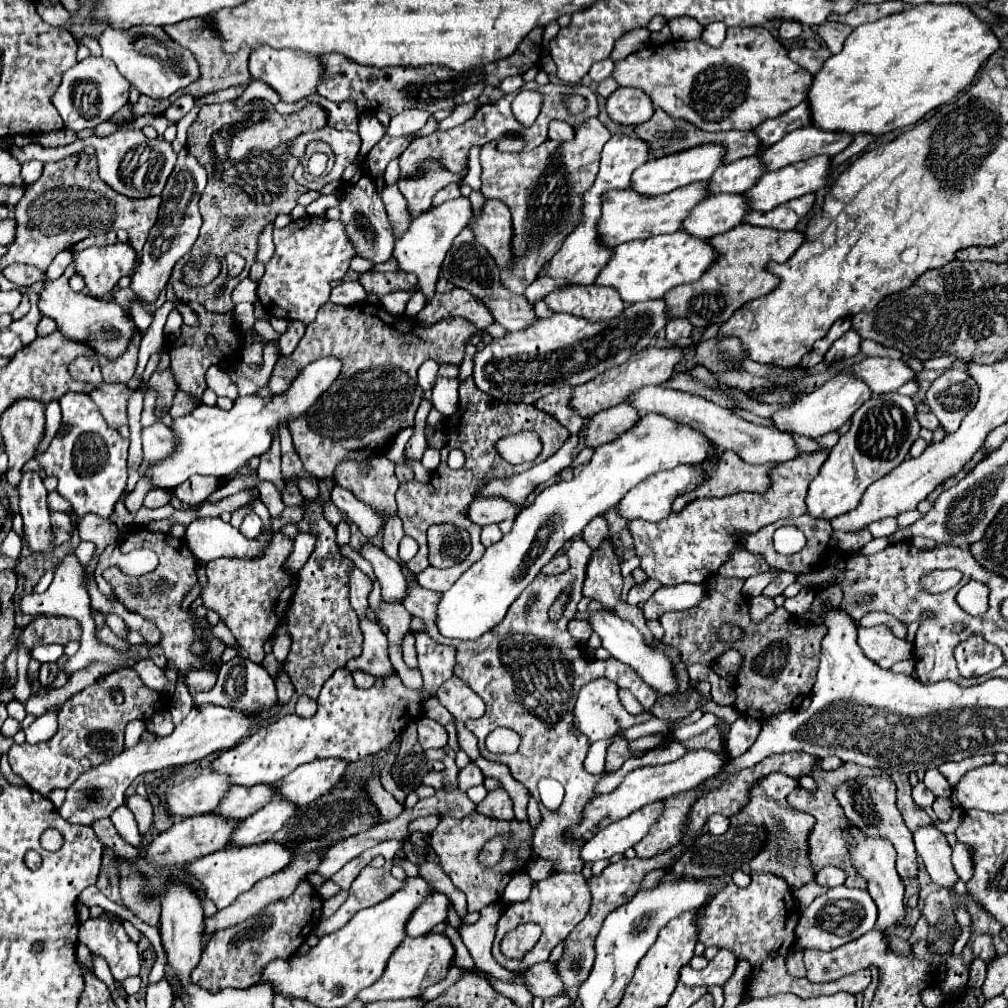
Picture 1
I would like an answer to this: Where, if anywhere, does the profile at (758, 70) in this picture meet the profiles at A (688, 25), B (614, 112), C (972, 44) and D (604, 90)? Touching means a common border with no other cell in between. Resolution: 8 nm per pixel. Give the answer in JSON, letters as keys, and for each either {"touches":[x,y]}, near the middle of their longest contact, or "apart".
{"A":{"touches":[685,39]},"B":{"touches":[642,92]},"C":{"touches":[808,87]},"D":{"touches":[615,80]}}

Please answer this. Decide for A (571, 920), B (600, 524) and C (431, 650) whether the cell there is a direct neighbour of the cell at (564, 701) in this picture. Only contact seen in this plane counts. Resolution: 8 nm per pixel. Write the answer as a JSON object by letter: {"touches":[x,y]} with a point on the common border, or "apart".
{"A":{"touches":[569,872]},"B":{"touches":[587,543]},"C":{"touches":[454,657]}}

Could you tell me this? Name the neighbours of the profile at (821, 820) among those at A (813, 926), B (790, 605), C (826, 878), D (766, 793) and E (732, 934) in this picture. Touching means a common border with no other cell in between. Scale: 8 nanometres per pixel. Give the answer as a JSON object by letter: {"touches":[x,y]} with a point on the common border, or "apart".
{"A":{"touches":[854,887]},"B":"apart","C":{"touches":[837,867]},"D":{"touches":[810,829]},"E":"apart"}

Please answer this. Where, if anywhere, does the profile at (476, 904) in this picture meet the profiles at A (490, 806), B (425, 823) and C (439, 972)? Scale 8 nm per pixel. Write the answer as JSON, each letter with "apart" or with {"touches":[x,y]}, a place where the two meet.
{"A":{"touches":[494,818]},"B":{"touches":[435,826]},"C":"apart"}

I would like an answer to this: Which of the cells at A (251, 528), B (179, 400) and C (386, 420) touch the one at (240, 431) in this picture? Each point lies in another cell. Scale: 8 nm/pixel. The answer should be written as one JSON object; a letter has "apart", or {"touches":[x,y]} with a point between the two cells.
{"A":"apart","B":{"touches":[185,413]},"C":{"touches":[322,393]}}

